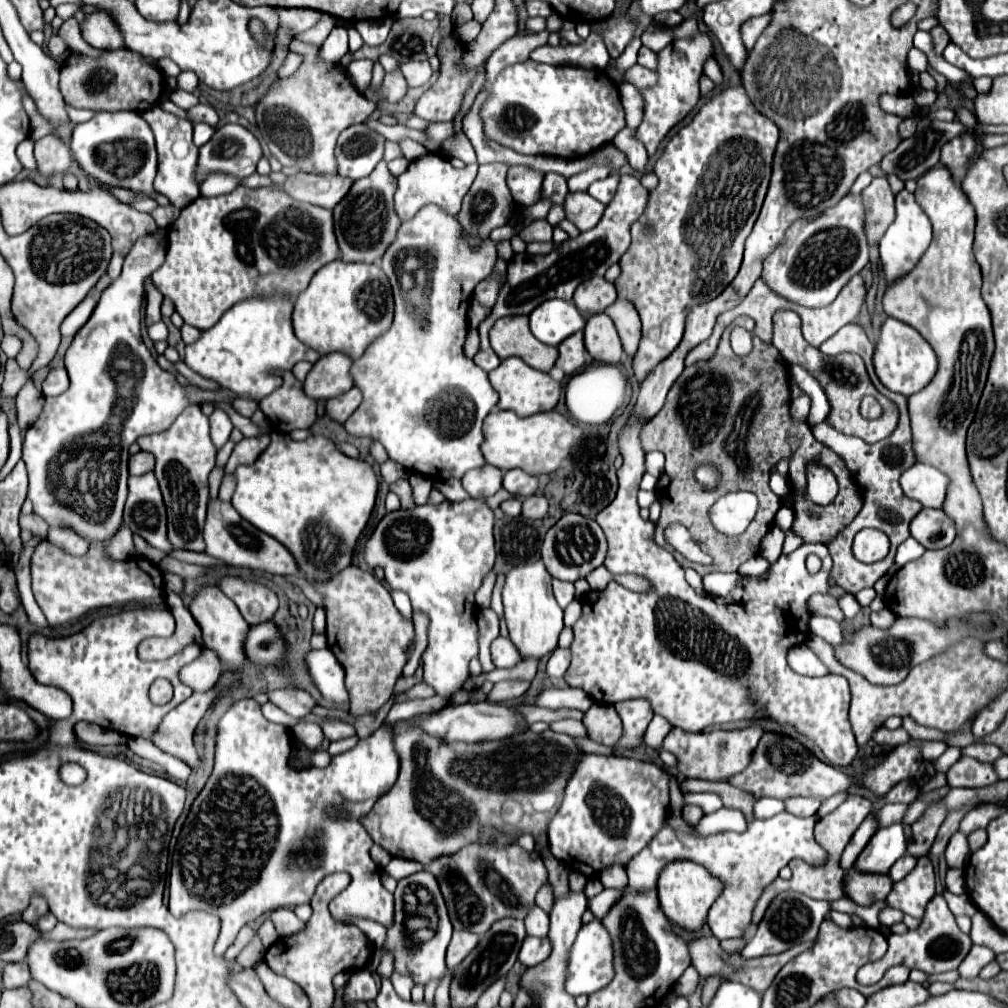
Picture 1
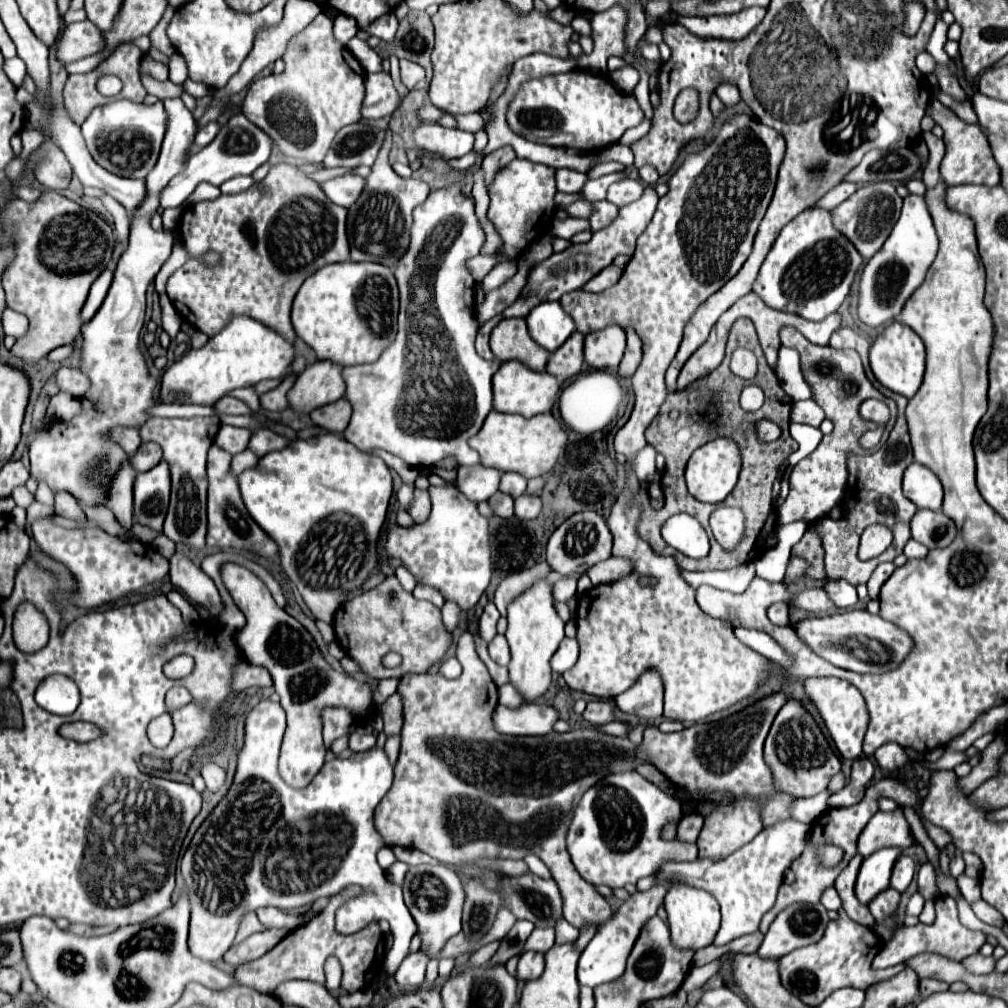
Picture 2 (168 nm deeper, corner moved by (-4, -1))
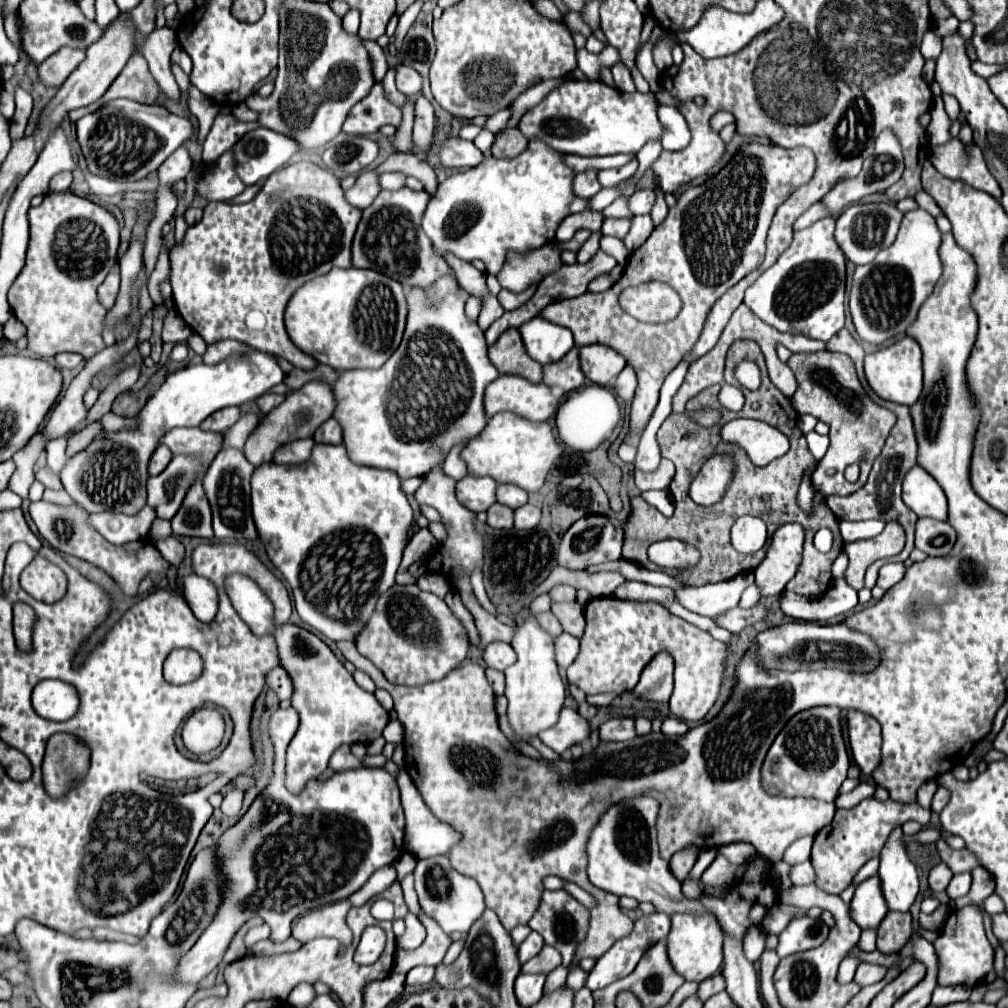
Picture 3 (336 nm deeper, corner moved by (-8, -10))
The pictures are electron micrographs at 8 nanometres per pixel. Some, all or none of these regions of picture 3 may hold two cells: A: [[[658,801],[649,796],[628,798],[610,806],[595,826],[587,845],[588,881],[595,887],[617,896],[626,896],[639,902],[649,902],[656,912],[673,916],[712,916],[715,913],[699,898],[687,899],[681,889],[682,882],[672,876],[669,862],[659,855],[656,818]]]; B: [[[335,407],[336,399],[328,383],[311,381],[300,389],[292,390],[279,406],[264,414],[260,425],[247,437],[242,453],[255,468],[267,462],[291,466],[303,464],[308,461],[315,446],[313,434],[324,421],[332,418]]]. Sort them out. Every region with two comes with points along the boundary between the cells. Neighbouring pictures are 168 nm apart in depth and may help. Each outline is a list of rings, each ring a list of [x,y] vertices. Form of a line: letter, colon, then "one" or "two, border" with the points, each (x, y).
A: one
B: two, border (311, 438), (298, 438), (282, 444), (273, 453), (273, 461)

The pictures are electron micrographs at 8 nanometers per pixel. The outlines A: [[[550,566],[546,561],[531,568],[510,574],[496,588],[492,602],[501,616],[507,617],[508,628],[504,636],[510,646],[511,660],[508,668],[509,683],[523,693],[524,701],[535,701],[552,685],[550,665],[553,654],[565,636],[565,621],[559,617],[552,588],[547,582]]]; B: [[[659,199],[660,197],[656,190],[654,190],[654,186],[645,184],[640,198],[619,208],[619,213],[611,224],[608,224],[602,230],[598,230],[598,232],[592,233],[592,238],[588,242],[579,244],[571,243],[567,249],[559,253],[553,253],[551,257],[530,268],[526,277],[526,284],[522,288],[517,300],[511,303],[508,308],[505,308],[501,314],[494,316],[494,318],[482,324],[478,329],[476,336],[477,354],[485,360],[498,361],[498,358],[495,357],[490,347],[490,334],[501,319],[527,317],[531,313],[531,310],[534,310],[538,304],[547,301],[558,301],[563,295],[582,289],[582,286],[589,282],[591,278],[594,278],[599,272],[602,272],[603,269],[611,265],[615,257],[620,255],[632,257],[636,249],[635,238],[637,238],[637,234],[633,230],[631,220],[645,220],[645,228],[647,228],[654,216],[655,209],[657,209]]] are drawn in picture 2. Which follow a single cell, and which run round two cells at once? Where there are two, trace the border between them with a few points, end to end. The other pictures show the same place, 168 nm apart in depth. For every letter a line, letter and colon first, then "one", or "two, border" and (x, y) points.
A: two, border (545, 577), (536, 580), (517, 595), (506, 606), (506, 614)
B: one

